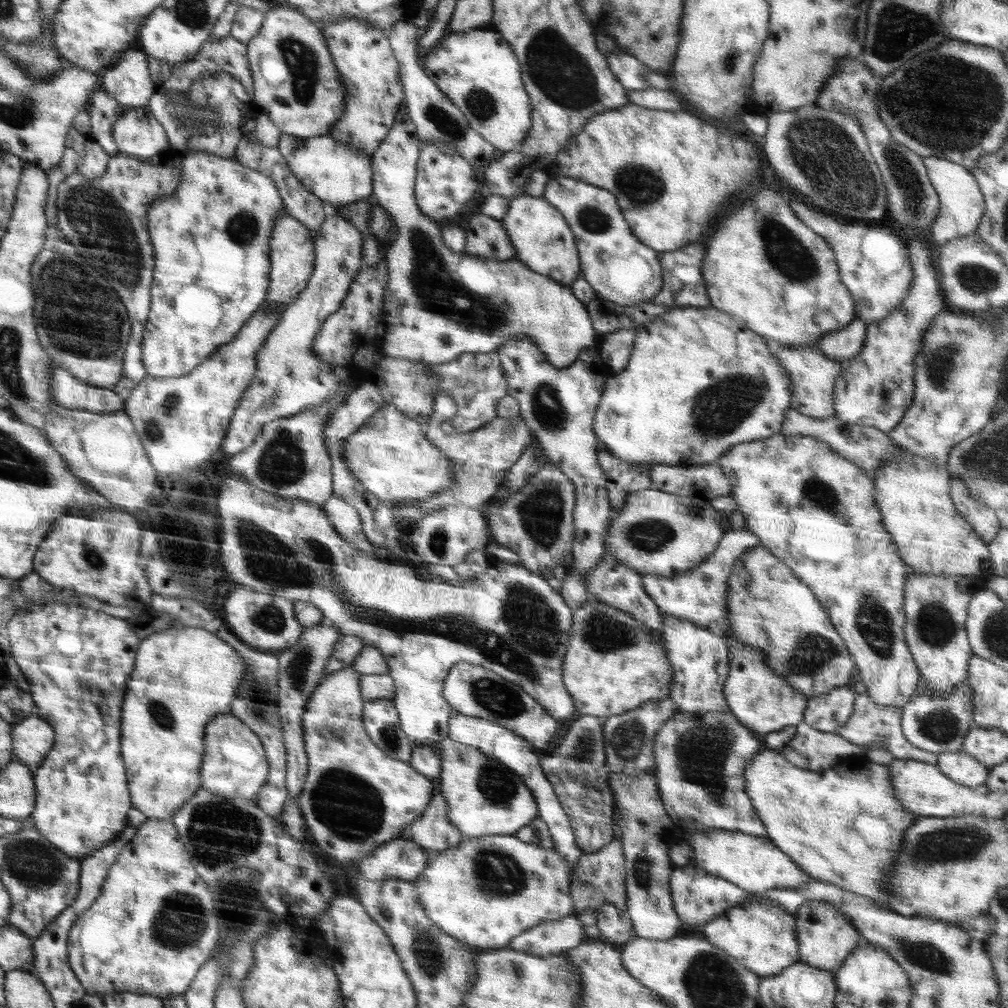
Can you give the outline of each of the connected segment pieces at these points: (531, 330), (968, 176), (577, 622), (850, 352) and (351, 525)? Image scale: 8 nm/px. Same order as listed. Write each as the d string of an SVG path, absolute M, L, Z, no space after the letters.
M403 105L395 114L388 134L372 154L372 197L392 216L396 224L396 240L390 244L385 255L387 285L376 329L376 337L382 344L383 356L442 364L454 360L462 353L496 351L515 336L530 336L546 355L548 363L556 368L570 367L570 364L578 359L583 348L596 345L599 341L583 302L574 296L570 286L562 285L530 270L516 258L496 262L496 268L502 272L496 274L500 278L498 288L490 296L470 296L470 290L466 290L460 276L456 274L458 262L464 258L464 252L452 252L443 243L436 221L424 217L415 201L417 161L421 147L422 144L416 136L416 127L409 117L407 107Z
M935 156L926 157L923 163L930 183L939 196L940 210L930 230L934 244L939 248L953 238L976 232L985 211L985 200L971 171L961 164Z
M590 597L580 608L572 609L570 639L562 663L562 680L569 695L574 699L578 714L604 717L619 715L636 708L647 700L669 697L673 668L663 647L662 630L652 635L650 628L634 620L627 612Z
M854 318L844 328L823 334L816 346L827 358L845 363L862 350L867 325L862 319Z
M330 496L326 500L323 512L327 519L334 525L334 528L358 550L374 555L376 558L378 552L374 550L376 545L372 544L363 533L361 518L352 505L346 503L341 497Z

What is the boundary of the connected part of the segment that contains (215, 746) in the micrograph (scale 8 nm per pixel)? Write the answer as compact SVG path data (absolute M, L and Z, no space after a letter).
M214 715L206 728L206 764L202 765L201 789L230 798L255 801L269 773L262 741L234 715Z

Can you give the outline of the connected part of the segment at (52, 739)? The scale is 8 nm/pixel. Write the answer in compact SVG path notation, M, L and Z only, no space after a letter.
M34 713L13 725L12 737L13 758L36 770L52 750L56 742L56 730L49 721Z

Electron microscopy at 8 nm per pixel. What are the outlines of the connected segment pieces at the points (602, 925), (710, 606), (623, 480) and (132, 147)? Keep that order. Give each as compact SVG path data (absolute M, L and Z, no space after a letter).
M612 904L600 906L596 926L600 931L601 939L608 944L624 944L638 937L634 932L629 914L618 910Z
M749 529L726 531L719 540L716 550L702 564L692 570L669 576L642 574L642 584L646 594L654 601L660 613L673 616L681 621L705 628L714 636L730 636L729 614L727 614L727 582L734 561L745 551L760 545L759 537Z
M598 447L597 459L607 478L608 497L614 515L626 503L626 498L636 491L652 490L650 464L636 464L616 458L607 448Z
M147 104L125 110L113 124L113 139L120 154L140 160L153 158L172 149L165 127Z

